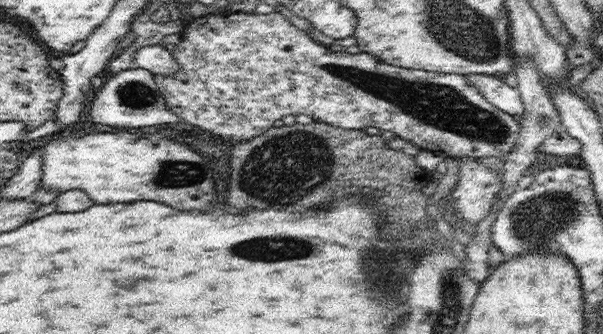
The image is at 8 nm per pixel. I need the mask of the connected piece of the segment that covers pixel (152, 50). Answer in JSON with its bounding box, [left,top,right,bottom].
[134,44,178,76]

